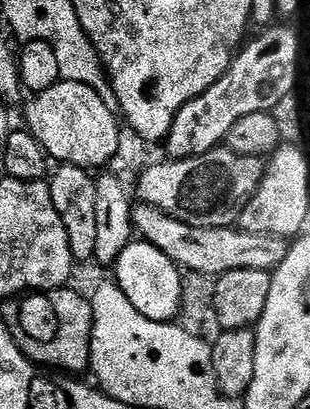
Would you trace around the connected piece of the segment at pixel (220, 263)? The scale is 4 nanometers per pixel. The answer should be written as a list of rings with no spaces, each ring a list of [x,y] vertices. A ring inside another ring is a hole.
[[[144,203],[134,204],[133,227],[144,240],[159,247],[159,251],[166,253],[178,266],[186,270],[194,269],[197,273],[206,273],[210,279],[235,269],[272,271],[279,263],[283,263],[290,247],[286,238],[275,233],[249,233],[240,227],[190,223]]]

